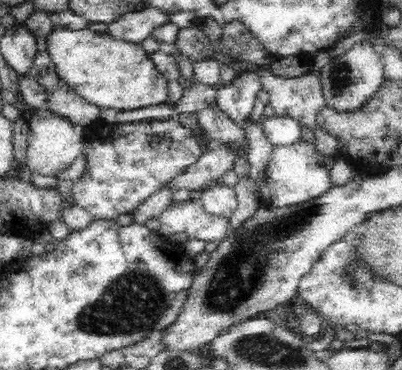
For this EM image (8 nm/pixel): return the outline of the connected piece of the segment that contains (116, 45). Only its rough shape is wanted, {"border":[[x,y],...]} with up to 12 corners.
{"border":[[54,27],[62,85],[101,110],[166,104],[140,44]]}

